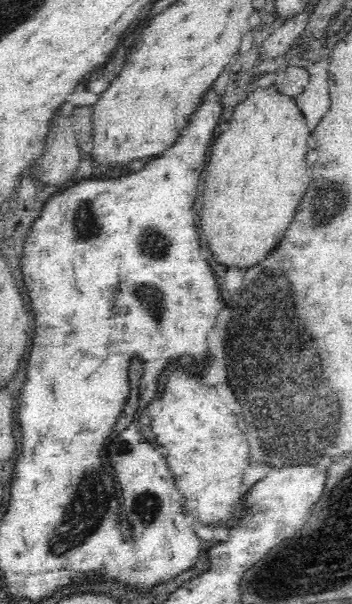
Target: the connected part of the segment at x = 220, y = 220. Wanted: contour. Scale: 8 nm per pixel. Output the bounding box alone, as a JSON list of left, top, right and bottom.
[201,65,312,266]

